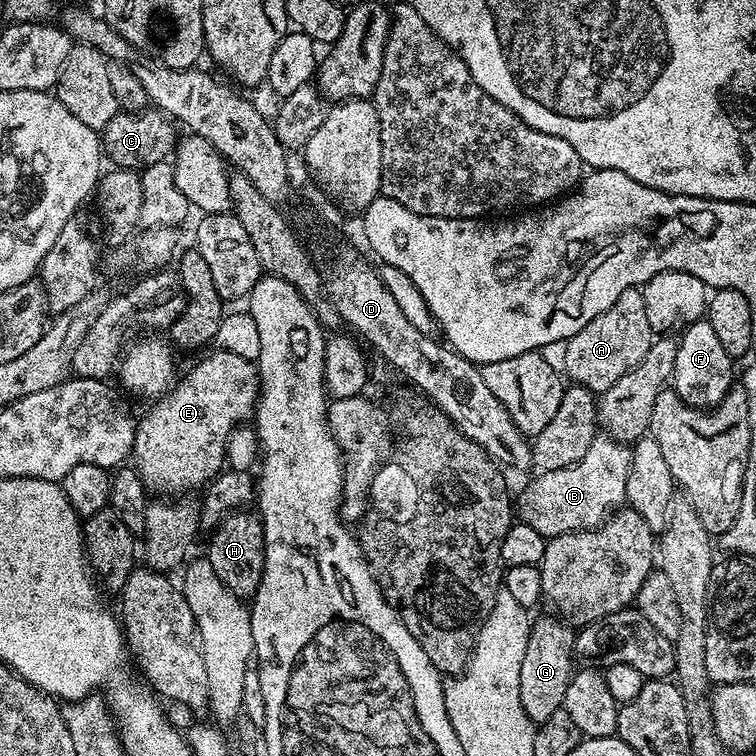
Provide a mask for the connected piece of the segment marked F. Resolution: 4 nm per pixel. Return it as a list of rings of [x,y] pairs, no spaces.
[[[708,319],[695,320],[679,333],[676,340],[671,387],[676,389],[678,398],[682,398],[682,402],[686,402],[692,408],[705,410],[715,408],[724,401],[728,391],[734,387],[732,364],[734,364],[733,356],[726,354],[722,341],[714,335]]]

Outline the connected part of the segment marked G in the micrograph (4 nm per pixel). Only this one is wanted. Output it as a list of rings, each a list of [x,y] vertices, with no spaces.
[[[547,615],[533,623],[532,633],[526,642],[526,658],[522,658],[522,675],[518,686],[519,693],[522,694],[522,710],[526,710],[535,725],[546,722],[550,714],[563,709],[566,686],[570,686],[574,675],[573,629],[555,615]]]

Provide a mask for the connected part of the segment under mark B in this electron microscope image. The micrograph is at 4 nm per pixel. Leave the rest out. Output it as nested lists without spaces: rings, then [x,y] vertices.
[[[607,434],[597,435],[590,450],[586,450],[586,458],[582,458],[582,462],[578,462],[572,468],[540,472],[525,486],[520,500],[518,496],[519,523],[534,526],[534,530],[538,530],[538,534],[546,538],[561,536],[567,532],[588,532],[591,528],[599,528],[613,510],[619,509],[625,503],[626,478],[630,478],[631,458],[632,449],[629,445],[622,444]]]

